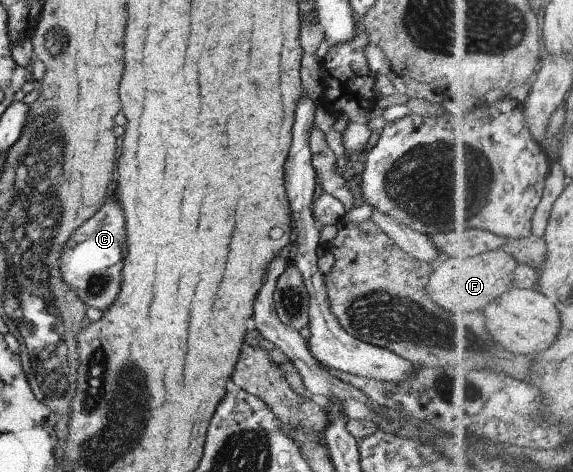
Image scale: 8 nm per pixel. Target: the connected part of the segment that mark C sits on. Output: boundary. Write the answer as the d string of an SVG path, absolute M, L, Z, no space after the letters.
M113 192L104 203L90 216L64 244L58 258L59 273L67 286L83 304L97 310L105 310L113 304L119 284L121 271L126 257L126 230L122 208Z

